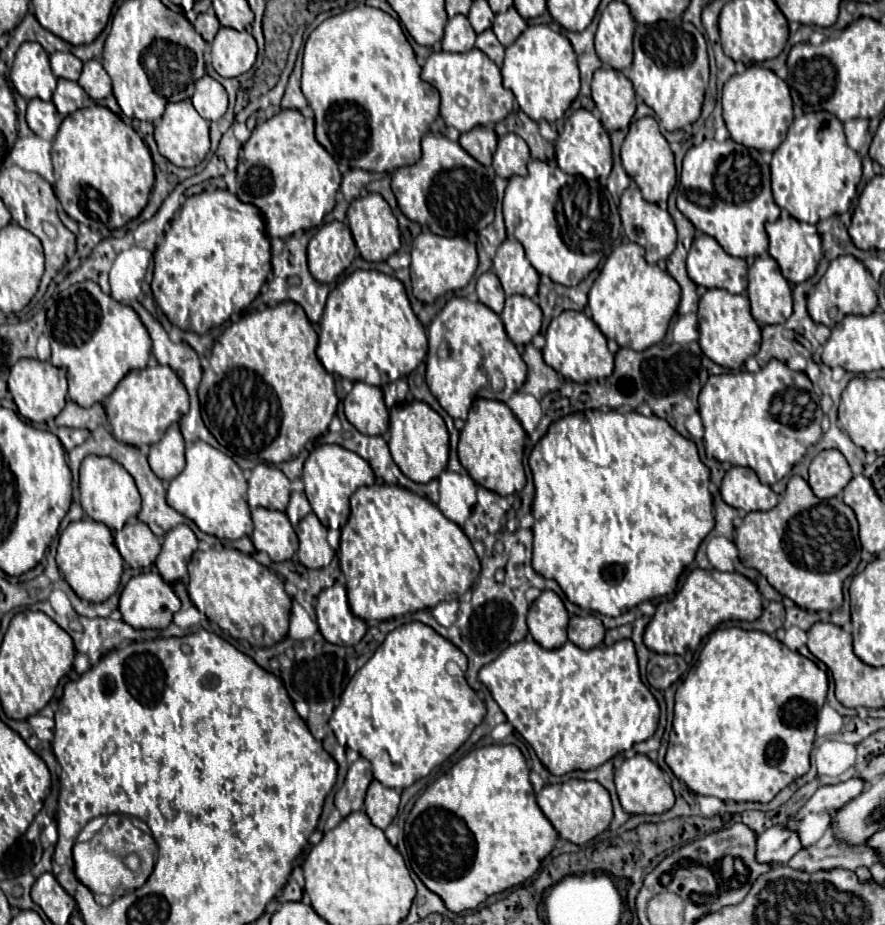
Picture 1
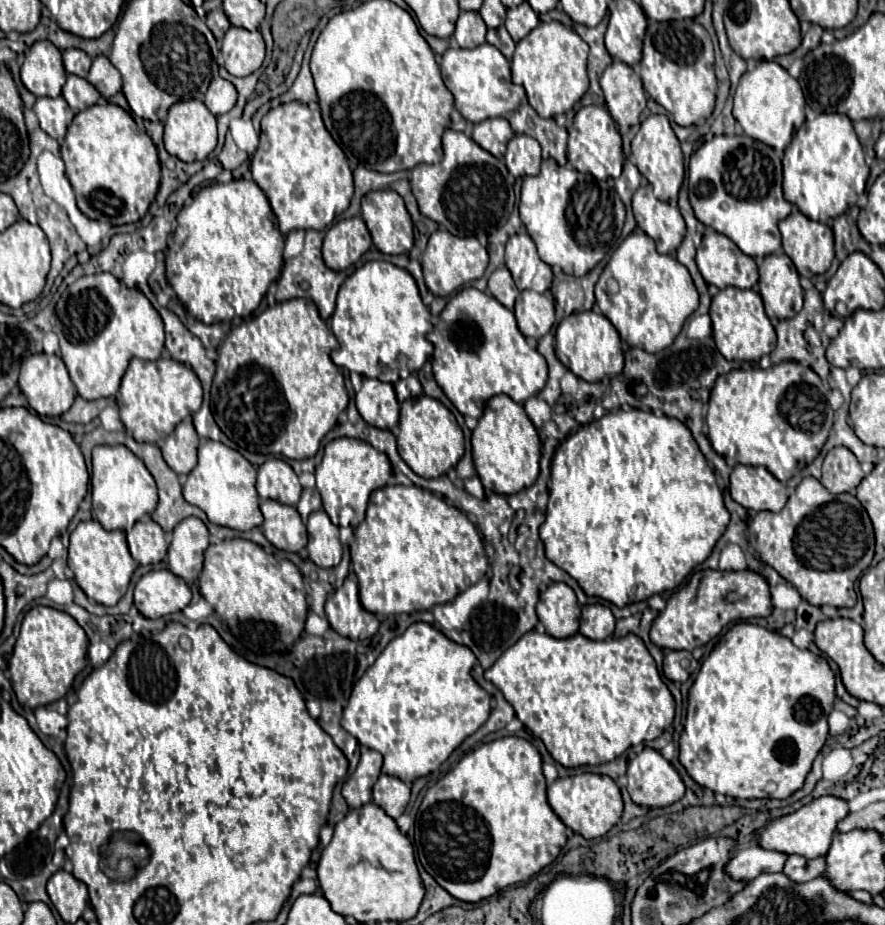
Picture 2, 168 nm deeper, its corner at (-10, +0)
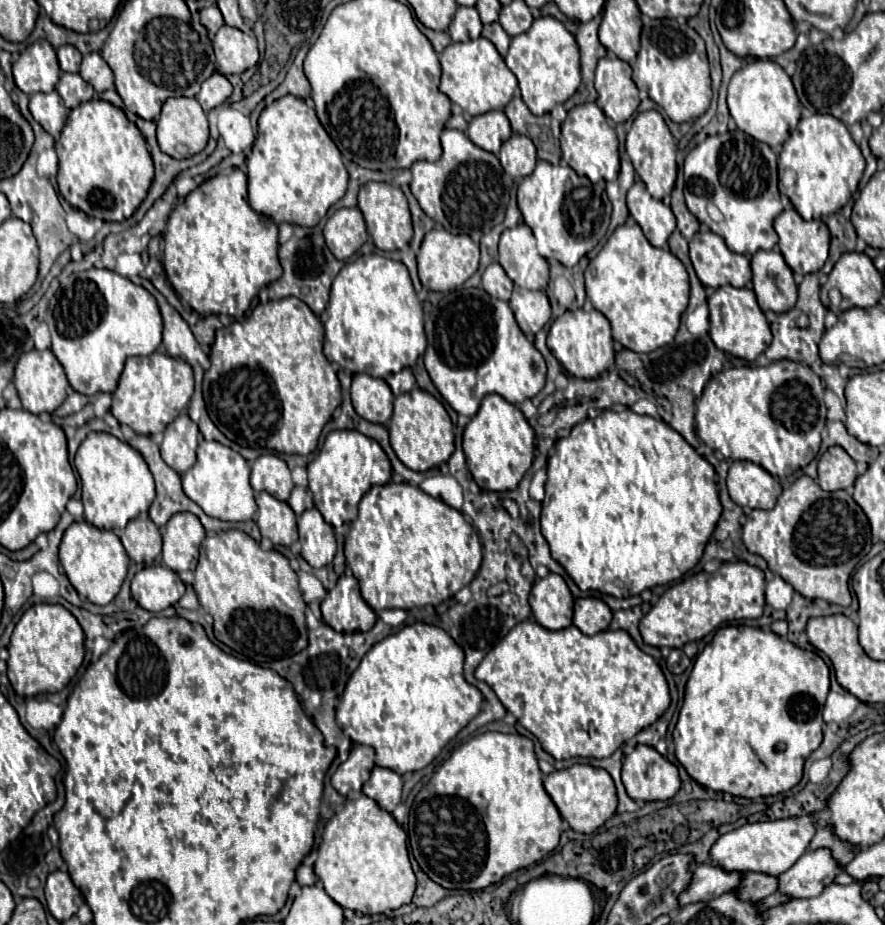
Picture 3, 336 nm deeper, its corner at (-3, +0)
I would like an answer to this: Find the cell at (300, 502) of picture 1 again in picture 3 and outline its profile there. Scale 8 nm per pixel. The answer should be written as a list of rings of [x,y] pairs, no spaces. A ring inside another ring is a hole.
[[[295,487],[287,503],[289,503],[289,507],[291,507],[297,515],[301,515],[303,511],[313,509],[313,495],[311,495],[309,487]]]

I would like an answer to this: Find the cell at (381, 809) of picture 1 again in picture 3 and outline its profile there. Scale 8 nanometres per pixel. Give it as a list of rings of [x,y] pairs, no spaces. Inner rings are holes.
[[[375,767],[371,771],[369,781],[363,785],[363,793],[369,799],[373,799],[381,809],[393,813],[393,809],[401,801],[401,787],[403,787],[401,775],[397,775],[391,769]]]

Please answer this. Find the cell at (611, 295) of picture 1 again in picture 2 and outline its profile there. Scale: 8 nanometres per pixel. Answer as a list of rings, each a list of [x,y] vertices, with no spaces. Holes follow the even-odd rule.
[[[634,229],[612,253],[608,265],[604,267],[598,283],[596,283],[596,303],[606,315],[616,331],[620,333],[620,339],[626,341],[630,347],[638,347],[646,353],[658,353],[672,345],[676,335],[680,333],[684,321],[698,309],[698,291],[694,287],[694,281],[688,273],[688,269],[678,263],[670,255],[660,255],[656,251],[656,245],[650,237],[646,237],[644,231]]]

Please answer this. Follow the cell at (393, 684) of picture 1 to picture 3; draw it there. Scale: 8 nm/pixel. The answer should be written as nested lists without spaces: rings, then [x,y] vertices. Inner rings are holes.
[[[413,623],[375,643],[349,677],[337,707],[337,725],[355,743],[375,749],[375,765],[399,775],[427,767],[443,747],[479,713],[483,695],[463,677],[463,649],[439,627]]]

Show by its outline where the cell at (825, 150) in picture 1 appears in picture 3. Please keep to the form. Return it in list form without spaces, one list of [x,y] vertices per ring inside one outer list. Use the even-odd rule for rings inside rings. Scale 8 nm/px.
[[[817,113],[817,115],[802,117],[797,129],[783,143],[783,151],[778,156],[778,187],[782,194],[791,199],[793,207],[797,209],[797,213],[805,221],[821,219],[825,215],[839,211],[853,197],[853,193],[858,190],[858,184],[865,166],[866,161],[861,155],[857,143],[851,139],[847,127],[839,119],[835,119],[827,113]]]

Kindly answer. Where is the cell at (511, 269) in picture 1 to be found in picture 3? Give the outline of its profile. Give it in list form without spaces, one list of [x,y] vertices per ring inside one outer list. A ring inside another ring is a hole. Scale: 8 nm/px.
[[[525,223],[501,233],[499,265],[509,279],[525,289],[545,289],[549,281],[549,265],[535,249],[535,237]]]

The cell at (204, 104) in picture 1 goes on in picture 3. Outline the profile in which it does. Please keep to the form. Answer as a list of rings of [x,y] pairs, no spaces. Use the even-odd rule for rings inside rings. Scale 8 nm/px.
[[[213,73],[203,85],[199,95],[195,97],[199,101],[199,105],[203,107],[205,113],[209,113],[211,109],[223,105],[233,93],[233,85],[221,75],[221,73]]]

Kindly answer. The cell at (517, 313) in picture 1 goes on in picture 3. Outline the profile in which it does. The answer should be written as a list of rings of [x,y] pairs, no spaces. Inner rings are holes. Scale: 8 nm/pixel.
[[[515,287],[513,297],[509,299],[509,307],[513,309],[517,325],[527,337],[533,337],[551,319],[551,305],[545,291]]]

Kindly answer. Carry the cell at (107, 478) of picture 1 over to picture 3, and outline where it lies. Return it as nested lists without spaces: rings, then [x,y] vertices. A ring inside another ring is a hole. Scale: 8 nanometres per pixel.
[[[89,433],[75,455],[81,477],[85,521],[99,529],[123,529],[139,513],[147,511],[155,499],[153,475],[143,457],[109,433]]]

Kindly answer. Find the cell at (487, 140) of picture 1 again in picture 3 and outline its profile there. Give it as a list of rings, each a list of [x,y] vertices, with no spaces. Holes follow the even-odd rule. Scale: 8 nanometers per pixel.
[[[503,111],[483,113],[483,115],[471,119],[467,135],[477,147],[497,155],[501,145],[511,137],[509,119],[505,117]]]

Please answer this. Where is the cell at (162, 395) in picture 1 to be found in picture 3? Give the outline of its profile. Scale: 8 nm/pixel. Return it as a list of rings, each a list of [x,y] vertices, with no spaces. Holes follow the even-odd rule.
[[[151,353],[147,357],[129,357],[119,377],[119,385],[113,391],[111,413],[121,425],[129,425],[135,433],[153,435],[161,433],[189,405],[191,395],[193,395],[193,369],[183,359],[173,359],[163,353]]]

